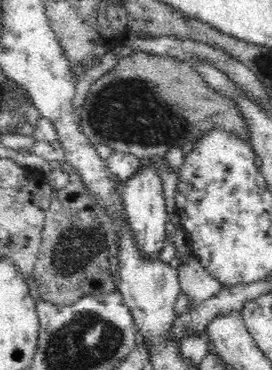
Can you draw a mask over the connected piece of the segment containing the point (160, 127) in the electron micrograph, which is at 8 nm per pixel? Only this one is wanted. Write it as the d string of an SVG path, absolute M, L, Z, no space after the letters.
M135 51L129 56L119 58L107 74L91 85L77 117L81 130L92 144L107 144L114 151L132 154L141 160L161 158L174 146L187 150L211 129L235 133L250 145L250 130L235 101L211 88L189 62L149 52Z

